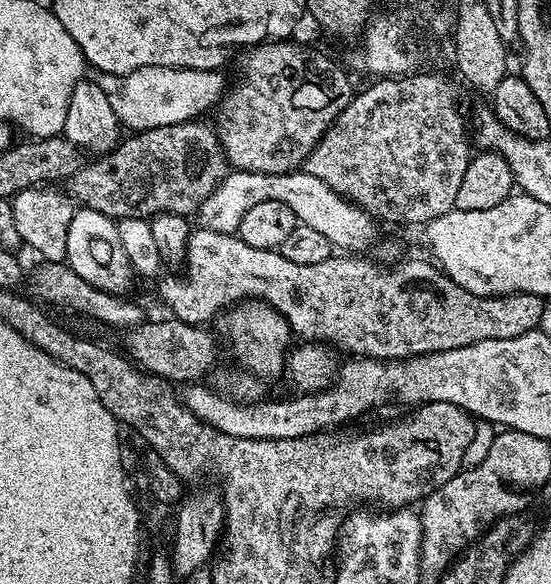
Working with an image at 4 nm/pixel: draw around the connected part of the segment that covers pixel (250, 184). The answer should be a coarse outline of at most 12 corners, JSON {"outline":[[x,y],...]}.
{"outline":[[234,169],[204,199],[207,229],[237,234],[279,201],[335,250],[366,251],[379,222],[305,171]]}

